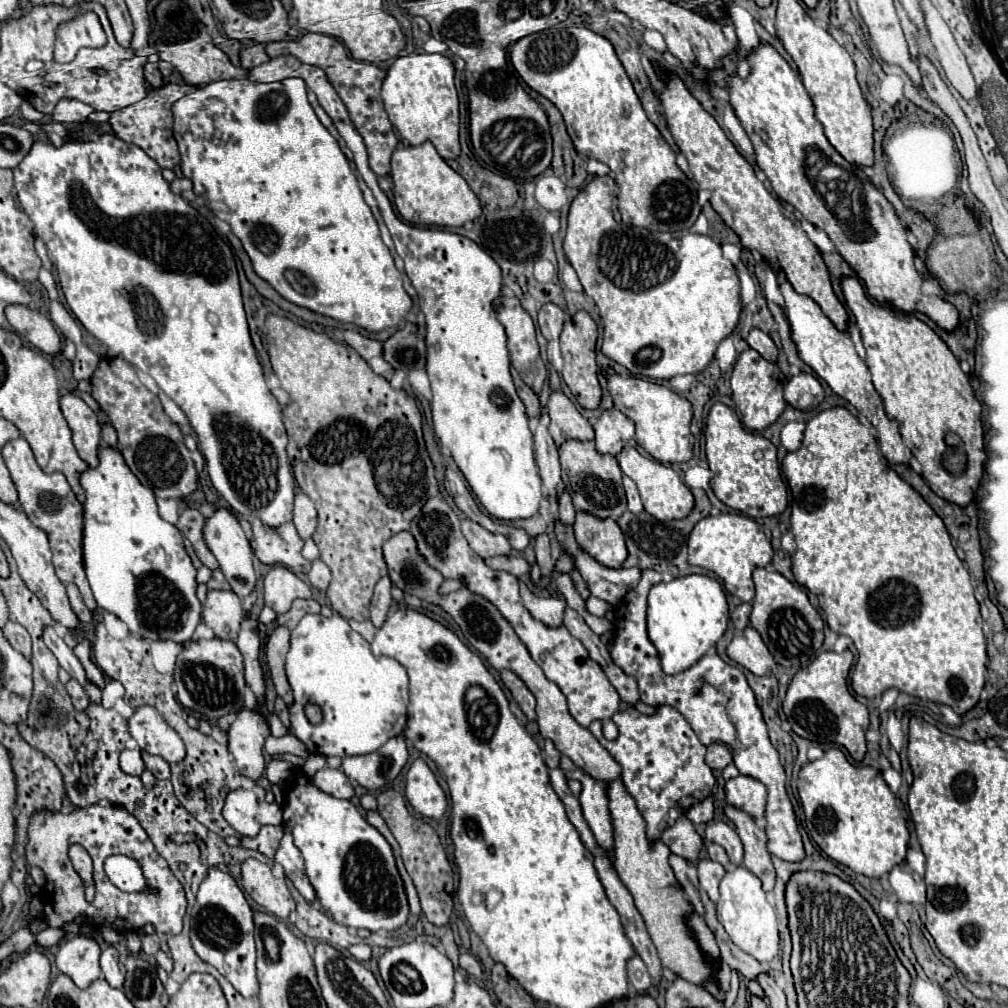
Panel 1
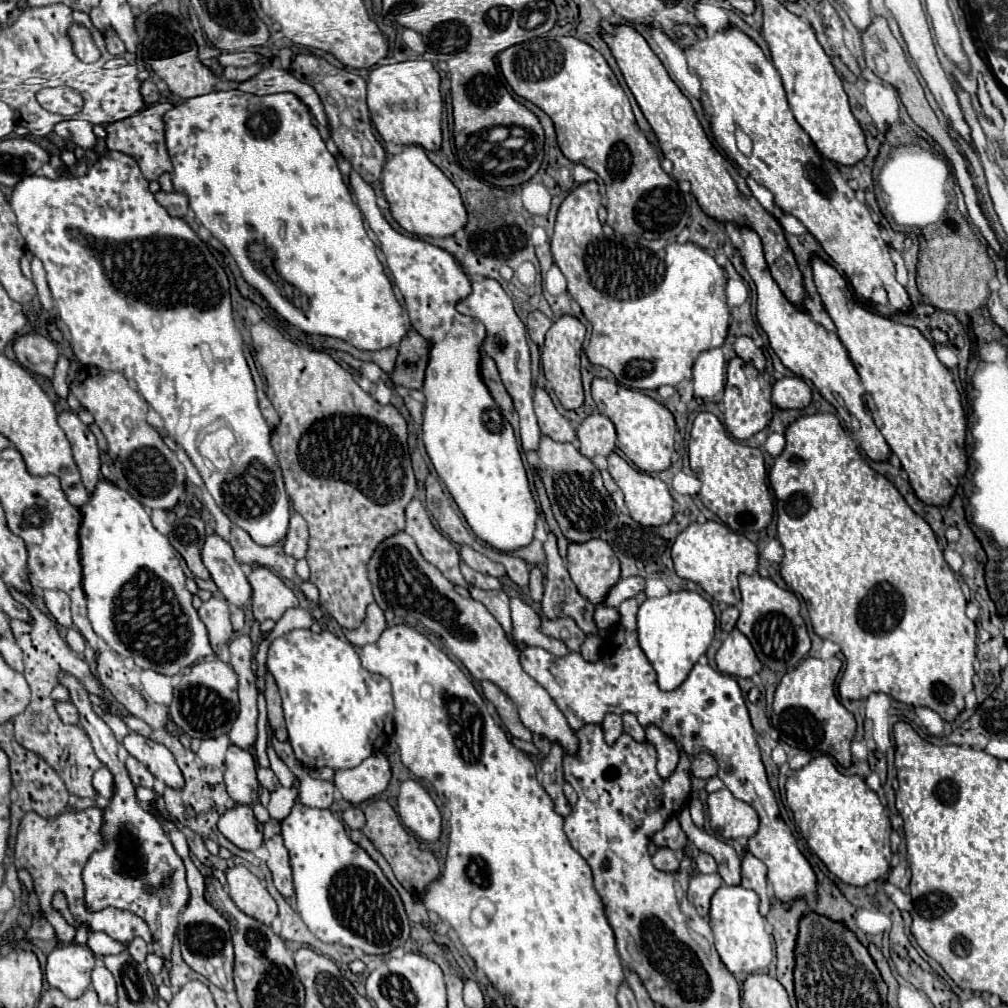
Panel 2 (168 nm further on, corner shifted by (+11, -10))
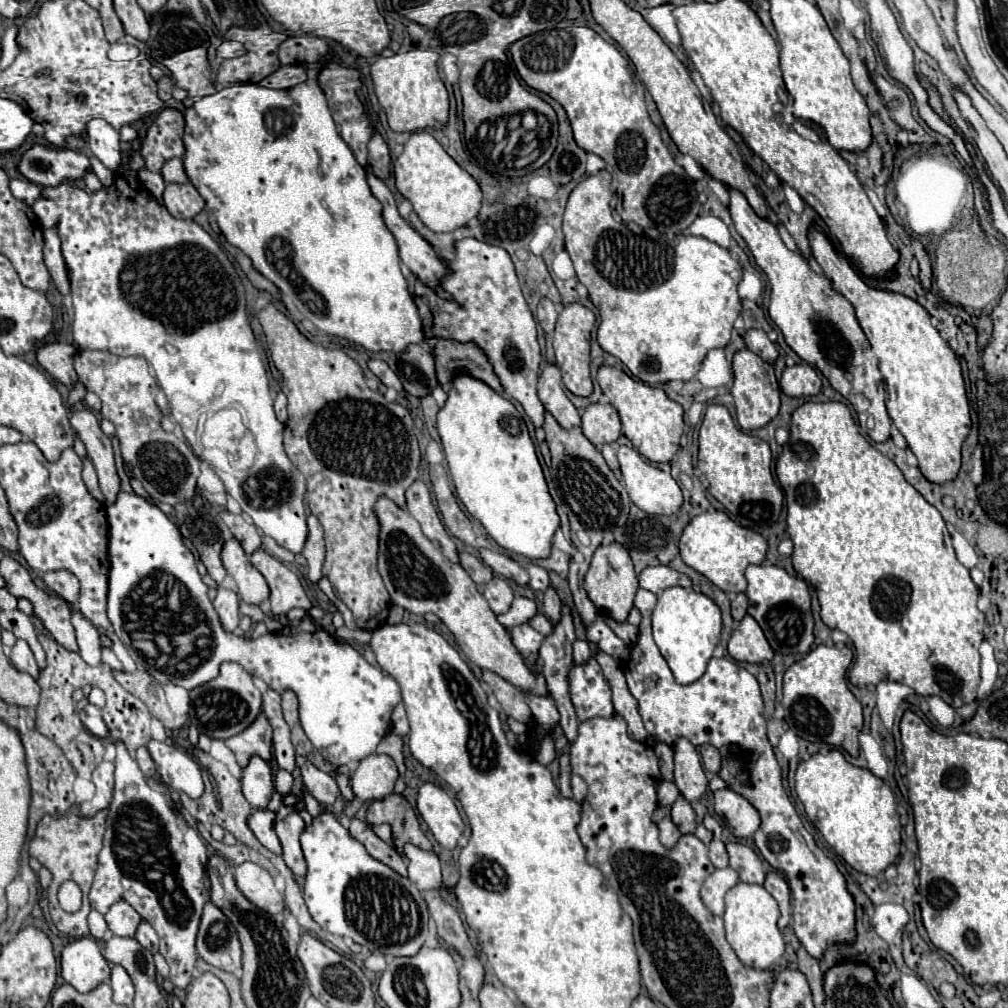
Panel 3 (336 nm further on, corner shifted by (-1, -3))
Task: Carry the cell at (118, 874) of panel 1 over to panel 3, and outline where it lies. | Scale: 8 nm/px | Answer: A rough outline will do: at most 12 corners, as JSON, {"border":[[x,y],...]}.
{"border":[[115,743],[91,907],[125,899],[187,989],[207,847]]}

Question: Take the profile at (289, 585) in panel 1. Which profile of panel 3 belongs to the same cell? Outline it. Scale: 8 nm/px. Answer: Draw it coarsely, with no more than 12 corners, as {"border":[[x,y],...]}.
{"border":[[263,549],[249,561],[271,589],[275,617],[313,607],[299,577]]}

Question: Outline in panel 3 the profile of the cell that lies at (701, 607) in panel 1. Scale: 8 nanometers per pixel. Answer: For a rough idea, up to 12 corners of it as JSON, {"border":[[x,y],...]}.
{"border":[[685,587],[659,593],[653,639],[675,681],[695,683],[721,611]]}

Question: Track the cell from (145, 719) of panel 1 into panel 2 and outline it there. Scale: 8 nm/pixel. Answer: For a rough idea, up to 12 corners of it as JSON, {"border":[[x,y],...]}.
{"border":[[137,732],[123,738],[127,752],[171,788],[183,786],[173,754]]}

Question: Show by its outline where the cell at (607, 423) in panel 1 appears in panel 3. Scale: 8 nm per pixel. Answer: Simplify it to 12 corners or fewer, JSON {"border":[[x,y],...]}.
{"border":[[593,403],[581,429],[593,445],[613,443],[621,419],[609,403]]}

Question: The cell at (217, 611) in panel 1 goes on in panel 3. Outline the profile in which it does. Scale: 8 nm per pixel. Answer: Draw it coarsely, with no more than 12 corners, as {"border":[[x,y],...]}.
{"border":[[219,587],[213,607],[225,631],[239,625],[239,599],[231,589]]}

